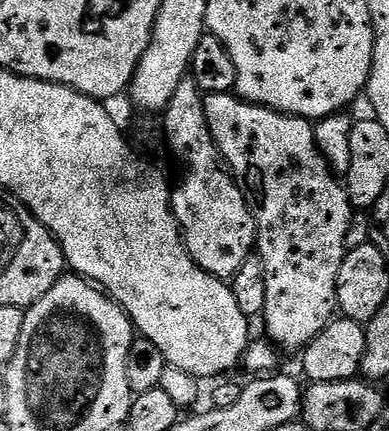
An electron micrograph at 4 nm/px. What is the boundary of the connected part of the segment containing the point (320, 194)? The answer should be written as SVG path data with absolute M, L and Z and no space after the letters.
M234 93L208 94L203 99L203 111L207 117L207 127L215 141L215 147L223 155L224 163L229 167L234 179L245 191L250 205L253 207L255 225L257 227L257 253L265 268L265 308L261 315L261 323L267 331L266 337L274 342L280 351L302 351L323 329L336 317L337 314L337 276L341 272L343 258L347 254L347 233L351 223L353 207L347 195L346 185L331 171L327 165L327 158L317 148L315 127L306 118L298 118L292 114L282 114L252 102L245 102Z

